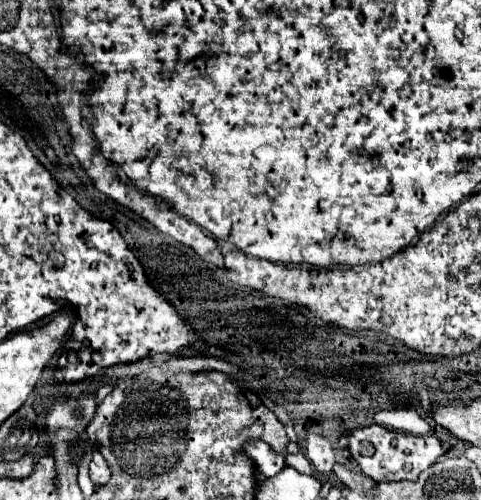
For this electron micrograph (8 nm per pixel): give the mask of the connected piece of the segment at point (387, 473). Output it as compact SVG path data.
M370 425L360 427L348 433L350 437L350 455L360 463L360 469L364 475L368 475L374 481L402 481L402 479L418 479L418 475L428 469L432 463L436 463L442 455L448 451L438 441L436 435L410 435L402 431L392 431L382 425Z

